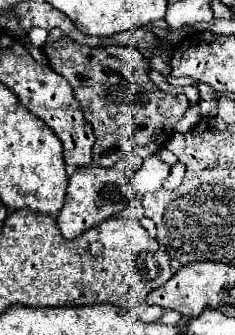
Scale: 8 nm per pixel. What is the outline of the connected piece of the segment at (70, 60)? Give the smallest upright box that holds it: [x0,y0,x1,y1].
[41,30,189,168]

